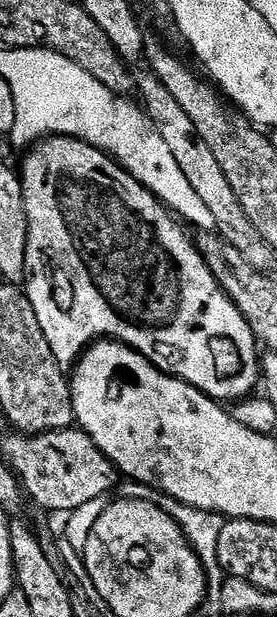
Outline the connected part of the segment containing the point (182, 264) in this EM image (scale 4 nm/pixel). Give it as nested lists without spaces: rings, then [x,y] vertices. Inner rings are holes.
[[[51,137],[37,142],[24,154],[25,162],[19,165],[19,176],[23,187],[23,199],[29,224],[29,242],[27,243],[27,259],[25,260],[25,280],[23,288],[29,296],[31,307],[35,307],[35,317],[47,343],[51,347],[51,355],[55,355],[58,365],[62,367],[76,366],[81,354],[95,341],[112,339],[141,353],[154,367],[162,369],[167,375],[186,381],[191,387],[203,391],[218,403],[240,402],[248,398],[253,388],[258,388],[261,376],[259,360],[259,342],[251,331],[247,319],[239,311],[223,287],[211,275],[203,255],[197,250],[196,240],[185,234],[186,226],[153,194],[145,189],[121,165],[118,165],[108,153],[88,145],[74,137]]]

